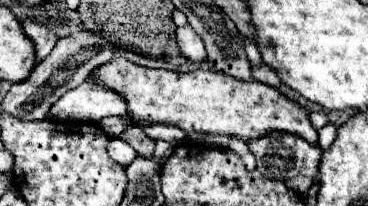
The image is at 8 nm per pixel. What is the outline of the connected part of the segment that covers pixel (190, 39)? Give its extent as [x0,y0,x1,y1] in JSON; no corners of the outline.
[176,25,206,65]

